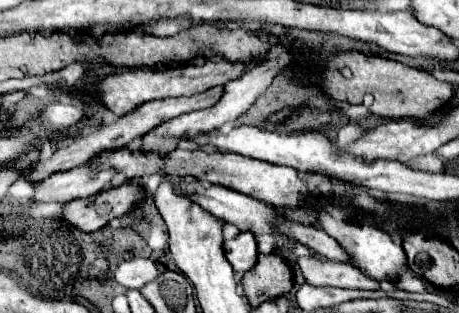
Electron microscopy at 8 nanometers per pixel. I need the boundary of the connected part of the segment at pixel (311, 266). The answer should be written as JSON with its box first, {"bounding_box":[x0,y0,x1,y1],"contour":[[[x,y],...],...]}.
{"bounding_box":[298,256,380,290],"contour":[[[302,256],[298,258],[298,266],[312,286],[336,286],[336,288],[364,288],[364,290],[378,290],[380,284],[366,274],[362,274],[352,264],[344,262],[330,262],[320,260],[316,256]]]}

